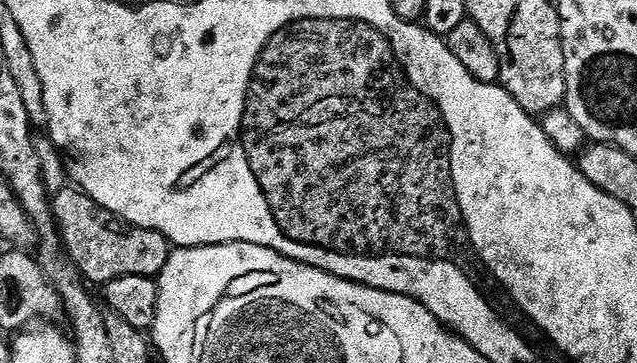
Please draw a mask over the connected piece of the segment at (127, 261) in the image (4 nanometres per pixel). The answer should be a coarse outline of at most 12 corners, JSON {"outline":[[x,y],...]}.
{"outline":[[77,187],[54,226],[87,284],[162,274],[172,244]]}

